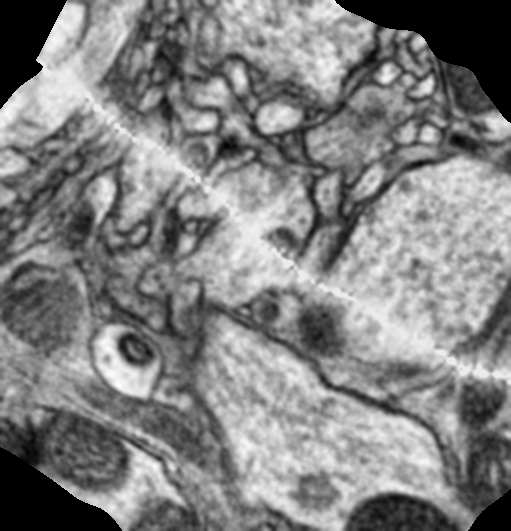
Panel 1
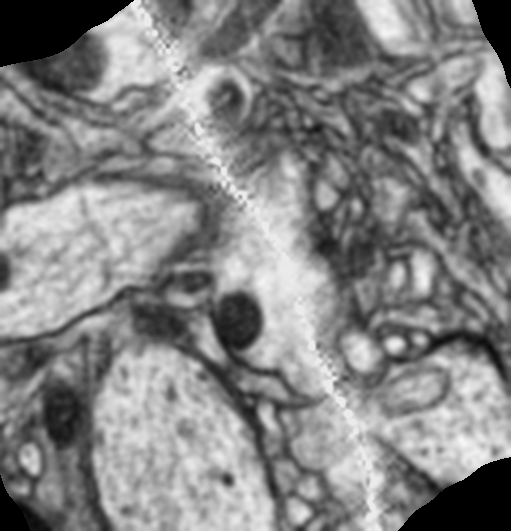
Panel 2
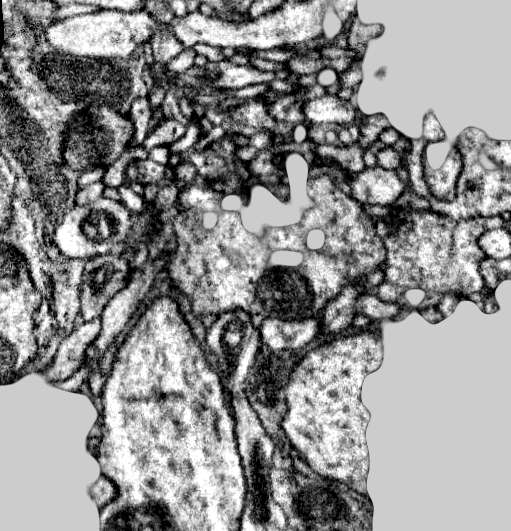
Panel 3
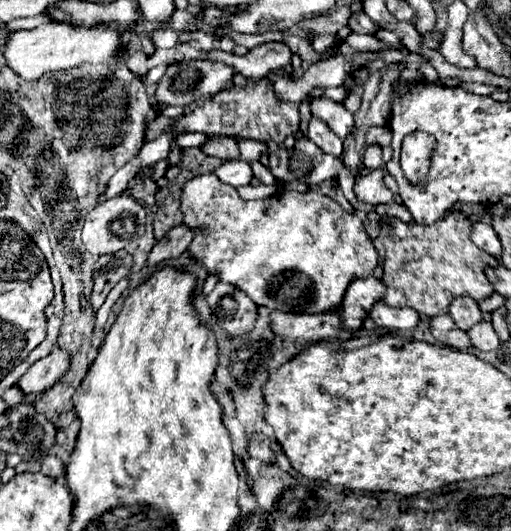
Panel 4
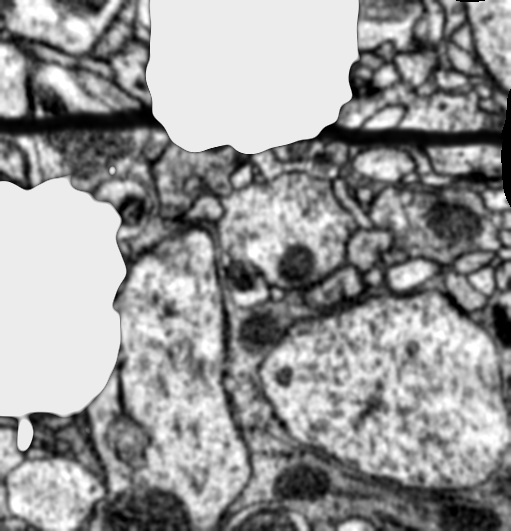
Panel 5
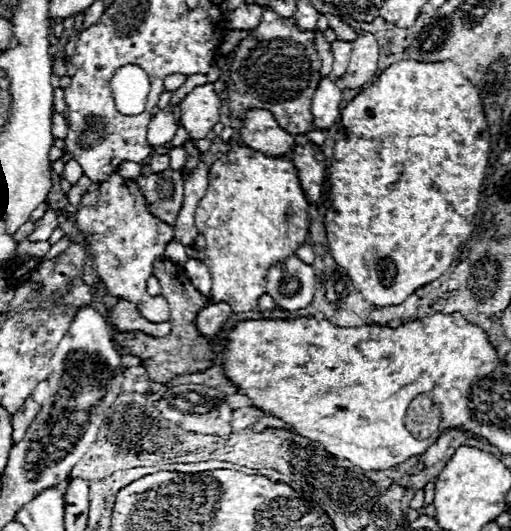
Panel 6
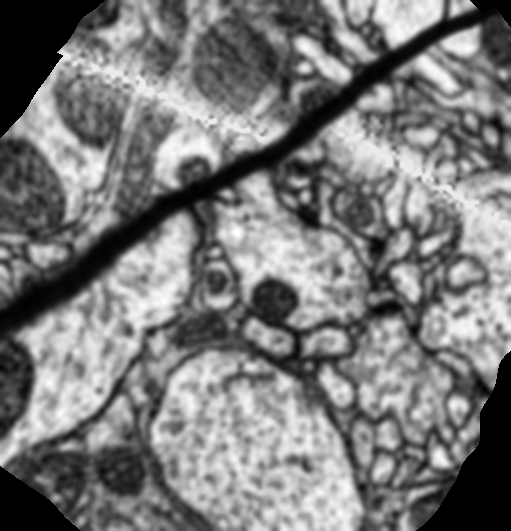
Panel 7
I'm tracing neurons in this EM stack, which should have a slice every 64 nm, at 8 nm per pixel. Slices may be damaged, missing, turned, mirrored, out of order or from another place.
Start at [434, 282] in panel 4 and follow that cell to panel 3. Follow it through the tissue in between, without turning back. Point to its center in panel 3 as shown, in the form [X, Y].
[429, 256]

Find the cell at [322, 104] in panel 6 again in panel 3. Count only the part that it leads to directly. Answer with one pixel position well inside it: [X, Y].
[377, 310]

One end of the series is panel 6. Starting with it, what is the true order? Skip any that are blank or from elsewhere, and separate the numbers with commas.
6, 5, 1, 7, 4, 2, 3

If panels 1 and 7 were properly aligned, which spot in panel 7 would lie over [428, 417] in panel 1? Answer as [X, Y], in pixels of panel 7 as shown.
[105, 416]

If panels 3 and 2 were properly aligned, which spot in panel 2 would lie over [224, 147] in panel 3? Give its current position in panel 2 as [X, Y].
[353, 180]

